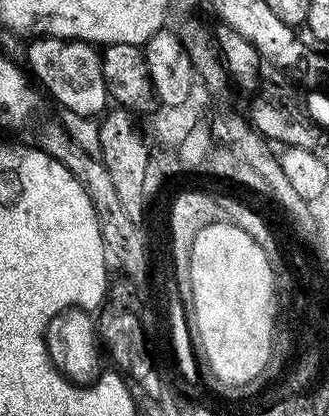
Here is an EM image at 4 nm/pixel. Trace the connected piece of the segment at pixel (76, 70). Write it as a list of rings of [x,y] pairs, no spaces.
[[[36,38],[27,45],[24,62],[28,68],[30,65],[37,83],[41,87],[46,86],[59,107],[92,119],[107,113],[106,102],[111,101],[111,96],[104,80],[102,56],[97,45],[75,38]]]

